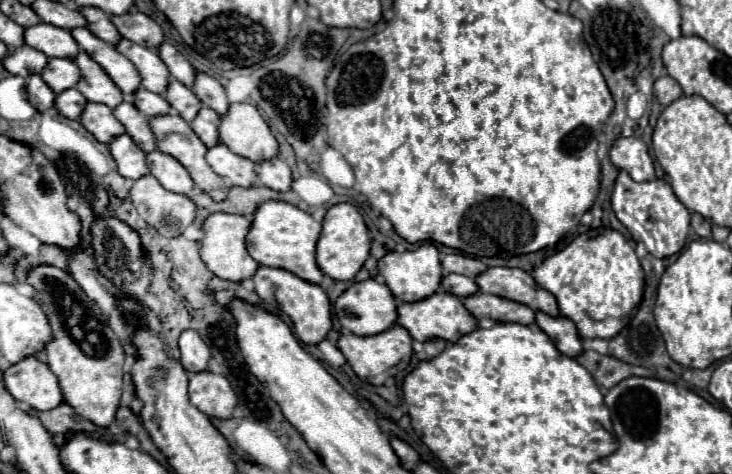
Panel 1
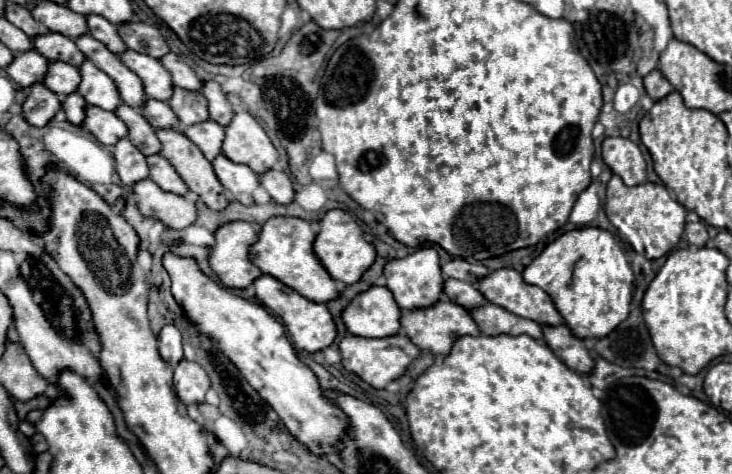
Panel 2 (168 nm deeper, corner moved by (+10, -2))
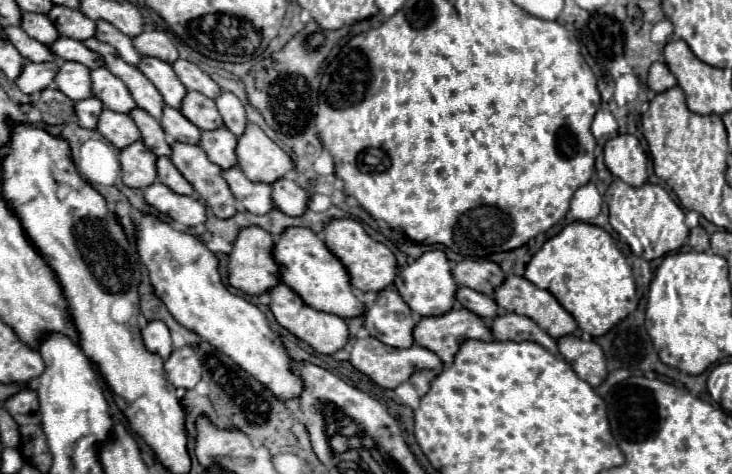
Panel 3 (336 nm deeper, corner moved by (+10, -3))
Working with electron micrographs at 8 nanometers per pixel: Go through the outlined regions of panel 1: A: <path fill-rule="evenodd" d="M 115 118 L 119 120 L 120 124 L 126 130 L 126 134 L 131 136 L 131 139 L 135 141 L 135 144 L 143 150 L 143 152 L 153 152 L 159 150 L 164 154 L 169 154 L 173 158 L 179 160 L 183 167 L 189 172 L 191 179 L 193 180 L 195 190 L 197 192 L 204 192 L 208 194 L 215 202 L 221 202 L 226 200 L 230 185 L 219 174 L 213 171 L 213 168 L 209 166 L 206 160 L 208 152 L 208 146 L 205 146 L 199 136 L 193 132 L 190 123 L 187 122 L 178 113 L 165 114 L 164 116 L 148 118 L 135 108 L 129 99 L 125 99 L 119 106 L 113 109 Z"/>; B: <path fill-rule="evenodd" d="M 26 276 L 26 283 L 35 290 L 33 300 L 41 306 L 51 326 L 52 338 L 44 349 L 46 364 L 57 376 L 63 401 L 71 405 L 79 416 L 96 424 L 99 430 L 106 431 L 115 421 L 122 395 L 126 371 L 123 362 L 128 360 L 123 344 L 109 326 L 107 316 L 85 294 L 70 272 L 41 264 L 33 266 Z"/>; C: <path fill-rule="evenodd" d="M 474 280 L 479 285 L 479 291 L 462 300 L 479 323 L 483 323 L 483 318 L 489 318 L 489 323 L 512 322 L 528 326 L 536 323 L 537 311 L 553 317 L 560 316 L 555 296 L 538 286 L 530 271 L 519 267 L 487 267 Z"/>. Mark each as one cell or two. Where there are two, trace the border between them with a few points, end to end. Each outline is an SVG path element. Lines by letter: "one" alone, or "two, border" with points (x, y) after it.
A: two, border (150, 119), (150, 130), (158, 149)
B: one
C: two, border (479, 291), (524, 303), (535, 312)

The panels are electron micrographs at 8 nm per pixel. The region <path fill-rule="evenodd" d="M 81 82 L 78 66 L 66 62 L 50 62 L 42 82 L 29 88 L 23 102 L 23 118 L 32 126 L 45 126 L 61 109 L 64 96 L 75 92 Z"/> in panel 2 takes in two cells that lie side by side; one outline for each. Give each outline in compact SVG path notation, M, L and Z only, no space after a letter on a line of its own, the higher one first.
M50 62L42 84L58 97L64 98L75 92L80 82L81 73L78 66L69 65L66 62Z
M36 82L29 88L29 94L23 102L23 118L32 126L45 126L61 109L62 99L42 82Z

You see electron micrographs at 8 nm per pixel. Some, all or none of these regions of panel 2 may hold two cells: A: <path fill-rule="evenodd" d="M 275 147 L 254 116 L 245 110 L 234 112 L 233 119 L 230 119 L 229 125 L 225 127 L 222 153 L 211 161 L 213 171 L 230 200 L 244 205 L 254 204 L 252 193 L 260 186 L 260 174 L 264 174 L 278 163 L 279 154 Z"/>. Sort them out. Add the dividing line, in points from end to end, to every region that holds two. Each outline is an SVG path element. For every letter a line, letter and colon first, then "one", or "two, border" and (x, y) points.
A: two, border (222, 152), (236, 163), (244, 163), (259, 175)

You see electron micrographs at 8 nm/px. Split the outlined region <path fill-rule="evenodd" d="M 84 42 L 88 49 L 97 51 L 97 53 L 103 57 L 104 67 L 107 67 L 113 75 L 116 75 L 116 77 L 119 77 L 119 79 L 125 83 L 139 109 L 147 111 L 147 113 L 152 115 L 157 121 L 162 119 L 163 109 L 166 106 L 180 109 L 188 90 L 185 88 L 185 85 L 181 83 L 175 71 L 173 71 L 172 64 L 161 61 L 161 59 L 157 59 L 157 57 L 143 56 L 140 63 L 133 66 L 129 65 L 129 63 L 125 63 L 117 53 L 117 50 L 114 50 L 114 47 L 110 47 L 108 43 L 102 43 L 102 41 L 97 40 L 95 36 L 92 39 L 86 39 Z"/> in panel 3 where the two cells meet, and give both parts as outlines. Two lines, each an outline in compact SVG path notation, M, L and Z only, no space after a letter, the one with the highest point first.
M95 36L92 39L86 39L84 42L88 49L97 51L103 57L104 67L107 67L113 75L116 75L125 83L133 100L137 103L137 107L147 111L149 115L160 121L166 104L164 103L163 95L159 93L157 87L151 83L151 80L137 66L125 63L117 53L117 50L114 50L114 47L110 47L108 43L102 43Z
M143 56L143 59L136 66L163 95L166 106L180 109L188 90L173 71L172 64L161 61L157 57Z

